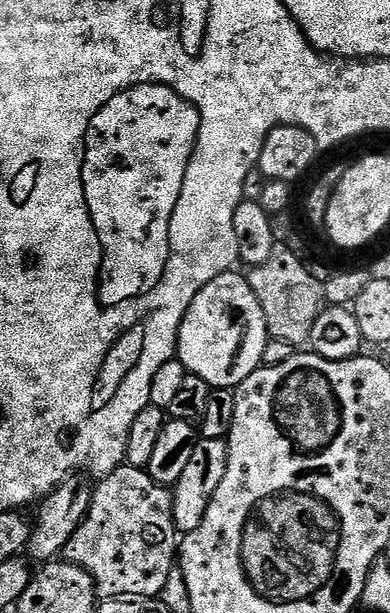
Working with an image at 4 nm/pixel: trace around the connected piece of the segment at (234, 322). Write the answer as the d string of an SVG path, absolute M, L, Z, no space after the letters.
M236 273L210 280L210 284L194 296L194 304L190 304L182 320L180 339L176 342L176 358L184 369L217 390L232 390L240 386L246 376L259 370L270 340L258 296L254 296L247 277Z

